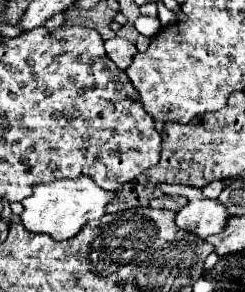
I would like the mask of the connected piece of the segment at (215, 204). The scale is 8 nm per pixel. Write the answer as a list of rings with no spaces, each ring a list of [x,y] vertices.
[[[168,187],[166,191],[182,193],[188,197],[188,205],[182,207],[176,215],[176,225],[180,229],[186,229],[202,239],[220,233],[228,223],[228,211],[218,199],[208,199],[202,195],[200,189],[194,187]]]

